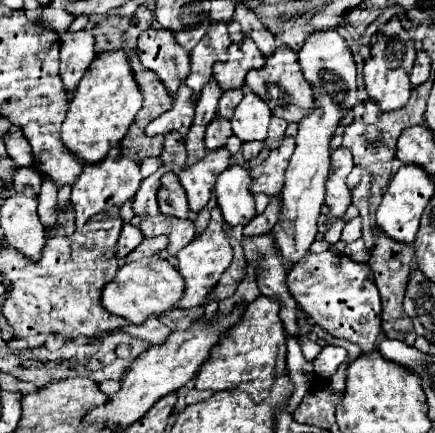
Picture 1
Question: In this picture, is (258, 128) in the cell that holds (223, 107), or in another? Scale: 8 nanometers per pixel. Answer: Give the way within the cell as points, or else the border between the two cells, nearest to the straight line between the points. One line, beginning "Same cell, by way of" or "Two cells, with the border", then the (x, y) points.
Two cells, with the border (230, 119), (232, 119), (232, 116), (234, 115), (236, 108), (240, 105), (240, 102), (242, 101), (242, 98), (244, 97), (246, 90)

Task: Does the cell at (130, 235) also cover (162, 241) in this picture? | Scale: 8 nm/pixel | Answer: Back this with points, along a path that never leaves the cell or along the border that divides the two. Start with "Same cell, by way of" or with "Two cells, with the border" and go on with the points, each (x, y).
Two cells, with the border (127, 257), (127, 255), (130, 252), (132, 252), (132, 250), (135, 250), (140, 245), (140, 242), (142, 242), (142, 240), (144, 240), (145, 237)

